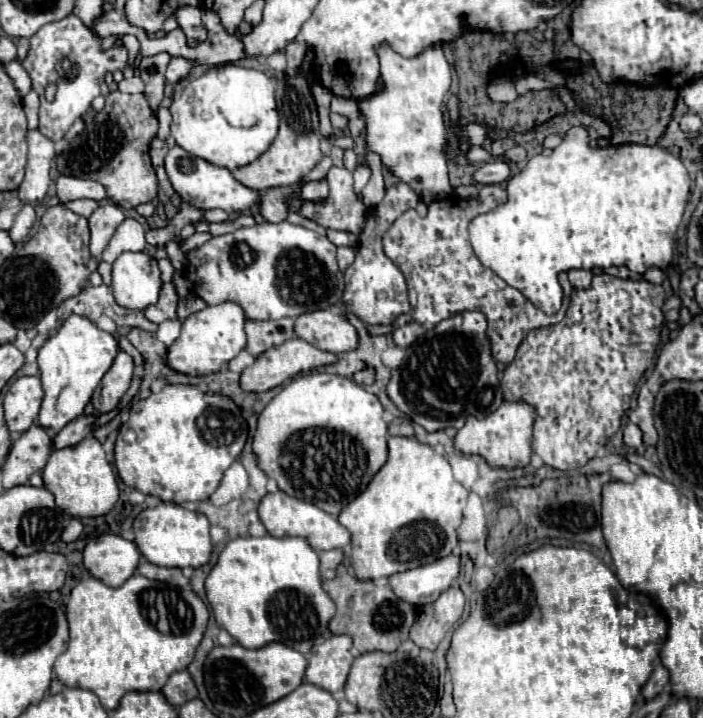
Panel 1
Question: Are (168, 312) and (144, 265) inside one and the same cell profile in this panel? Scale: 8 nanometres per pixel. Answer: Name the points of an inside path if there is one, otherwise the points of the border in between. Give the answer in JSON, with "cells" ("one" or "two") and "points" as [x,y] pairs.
{"cells":"two","points":[[144,311],[146,308],[149,308],[151,305],[154,305],[156,304],[156,302],[158,302],[160,292],[162,291],[163,283]]}

